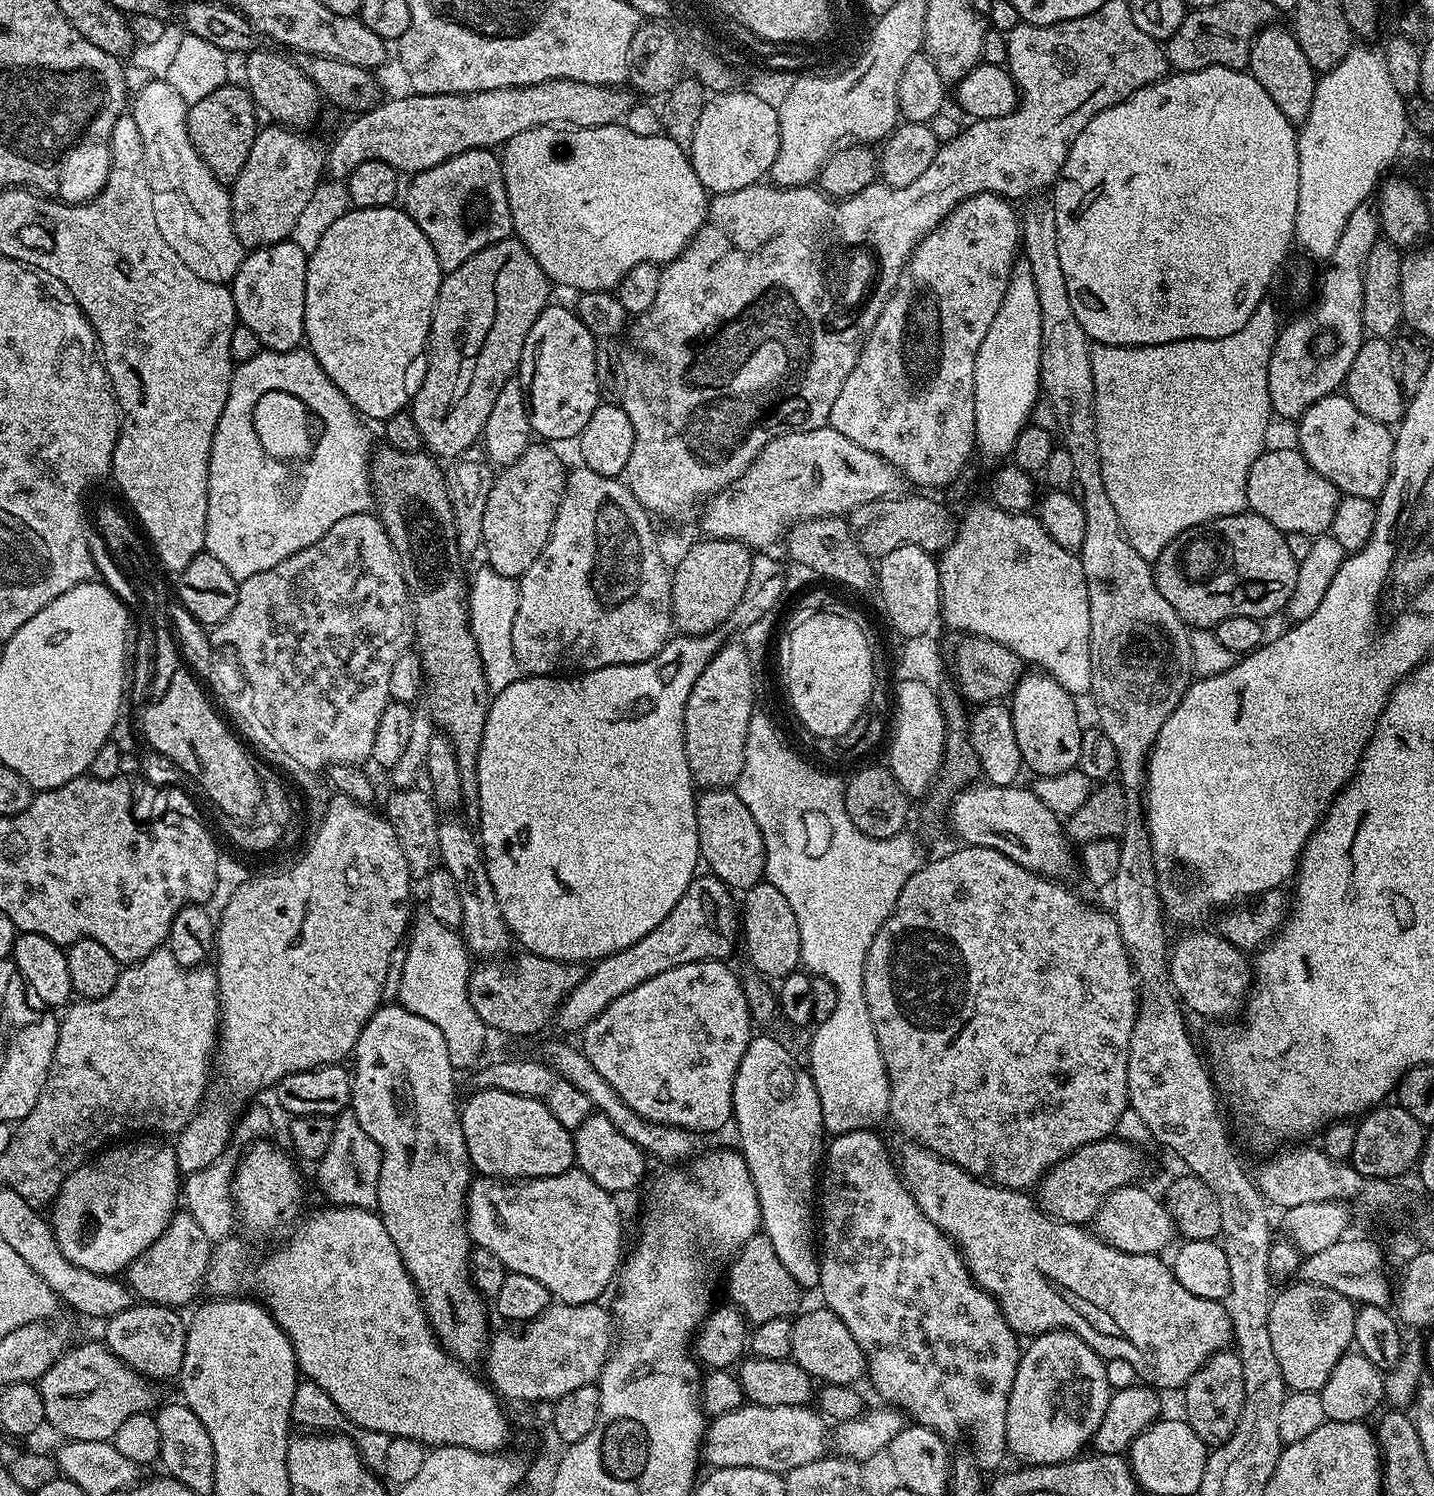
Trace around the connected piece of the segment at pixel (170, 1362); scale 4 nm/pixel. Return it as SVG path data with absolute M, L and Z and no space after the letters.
M133 1303L132 1307L112 1316L103 1325L103 1343L123 1364L129 1364L135 1372L149 1381L177 1377L185 1353L187 1323L177 1309L160 1304Z

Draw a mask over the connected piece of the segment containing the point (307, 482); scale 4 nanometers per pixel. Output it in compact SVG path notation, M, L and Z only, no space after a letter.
M301 346L289 352L270 352L261 350L257 356L246 362L236 364L232 369L230 394L226 398L226 406L222 410L222 418L218 418L218 426L214 430L214 438L210 446L210 462L208 463L208 505L206 506L206 538L204 551L208 552L236 581L254 578L254 574L262 574L262 570L270 570L270 566L278 566L290 554L298 554L306 546L314 546L318 538L322 538L339 522L350 514L367 512L374 504L374 489L370 475L370 457L373 455L372 440L364 429L365 421L361 419L352 403L344 397L342 390L328 380L322 366L309 352L307 347Z

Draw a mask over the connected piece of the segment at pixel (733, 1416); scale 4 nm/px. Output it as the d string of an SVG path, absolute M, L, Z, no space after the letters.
M745 1402L741 1408L711 1417L704 1430L702 1460L705 1465L712 1464L708 1466L713 1469L757 1468L783 1474L825 1455L830 1444L827 1426L825 1417L812 1406L758 1406Z

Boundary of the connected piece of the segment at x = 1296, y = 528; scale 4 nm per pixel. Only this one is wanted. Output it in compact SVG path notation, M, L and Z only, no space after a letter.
M1269 447L1257 458L1254 466L1250 466L1250 474L1246 482L1248 508L1256 515L1266 518L1270 526L1285 534L1297 532L1313 538L1327 533L1334 522L1334 510L1342 499L1336 487L1295 447Z

